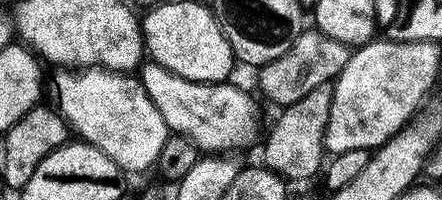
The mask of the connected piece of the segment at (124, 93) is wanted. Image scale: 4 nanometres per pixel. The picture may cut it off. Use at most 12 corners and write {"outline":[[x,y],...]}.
{"outline":[[57,74],[58,109],[125,175],[170,131],[139,77]]}

